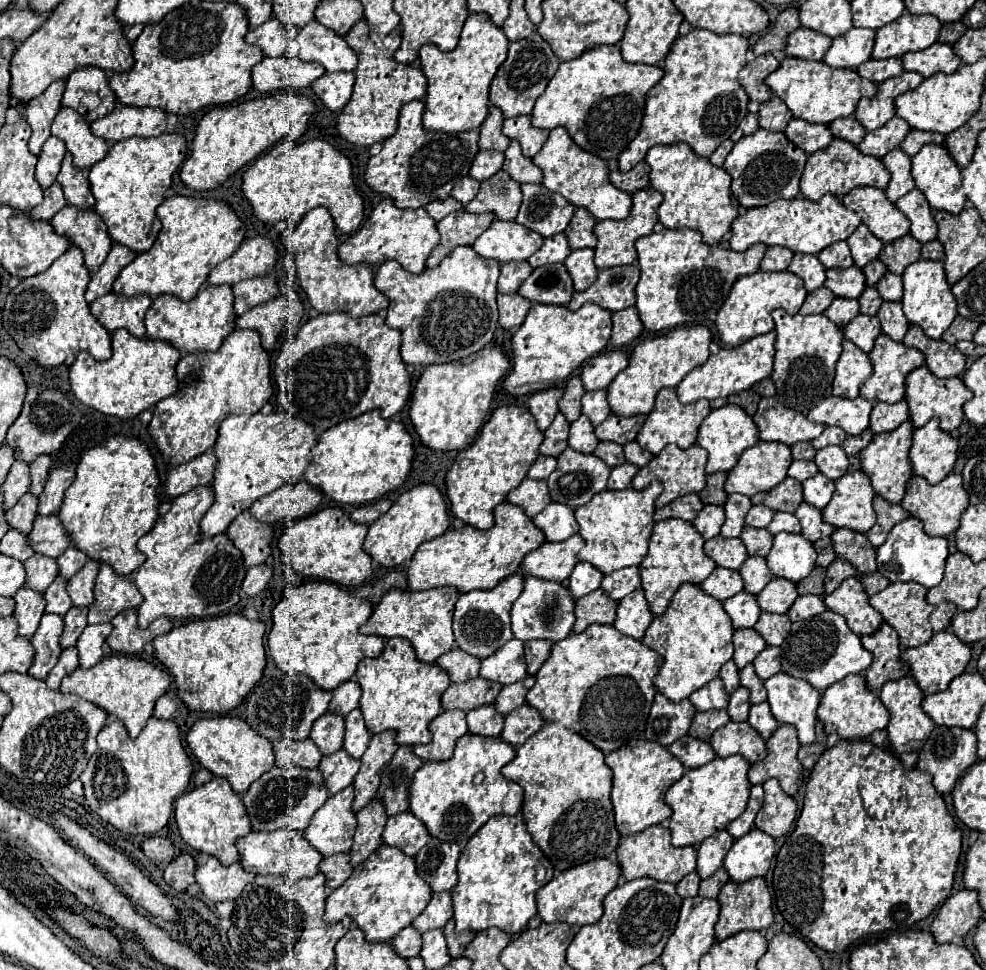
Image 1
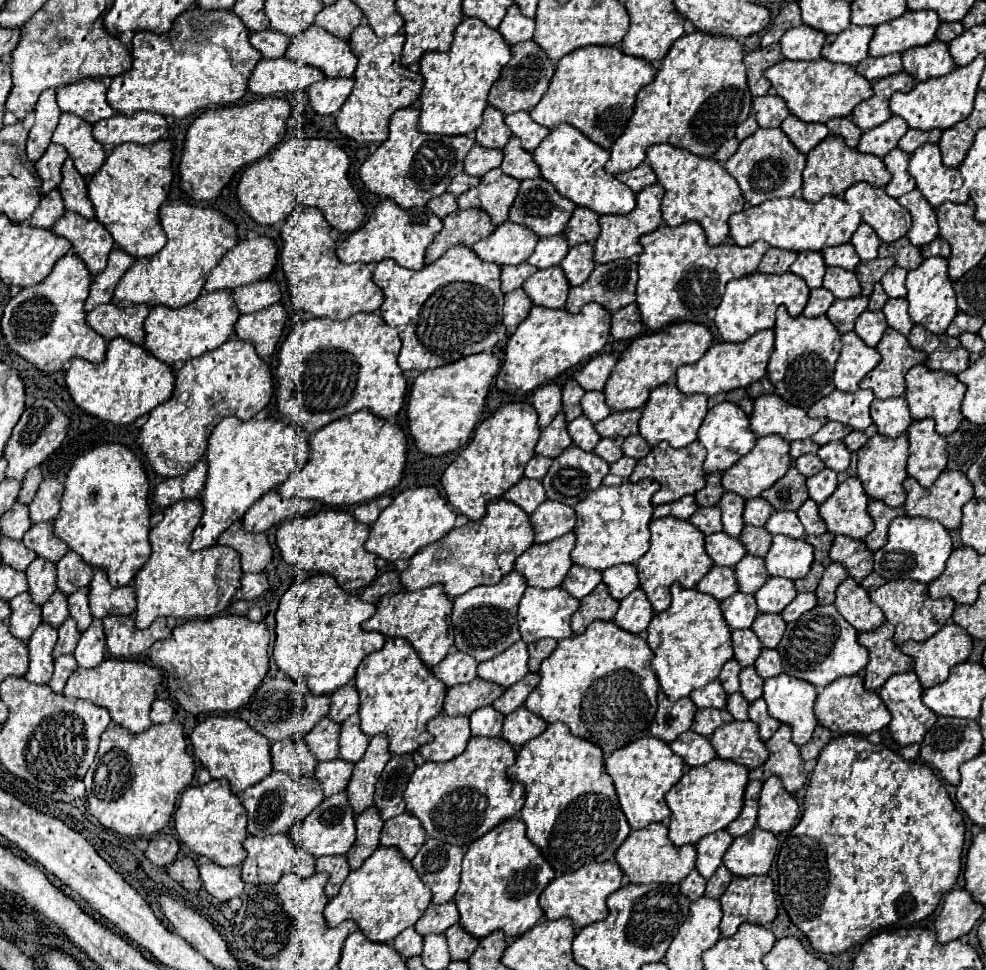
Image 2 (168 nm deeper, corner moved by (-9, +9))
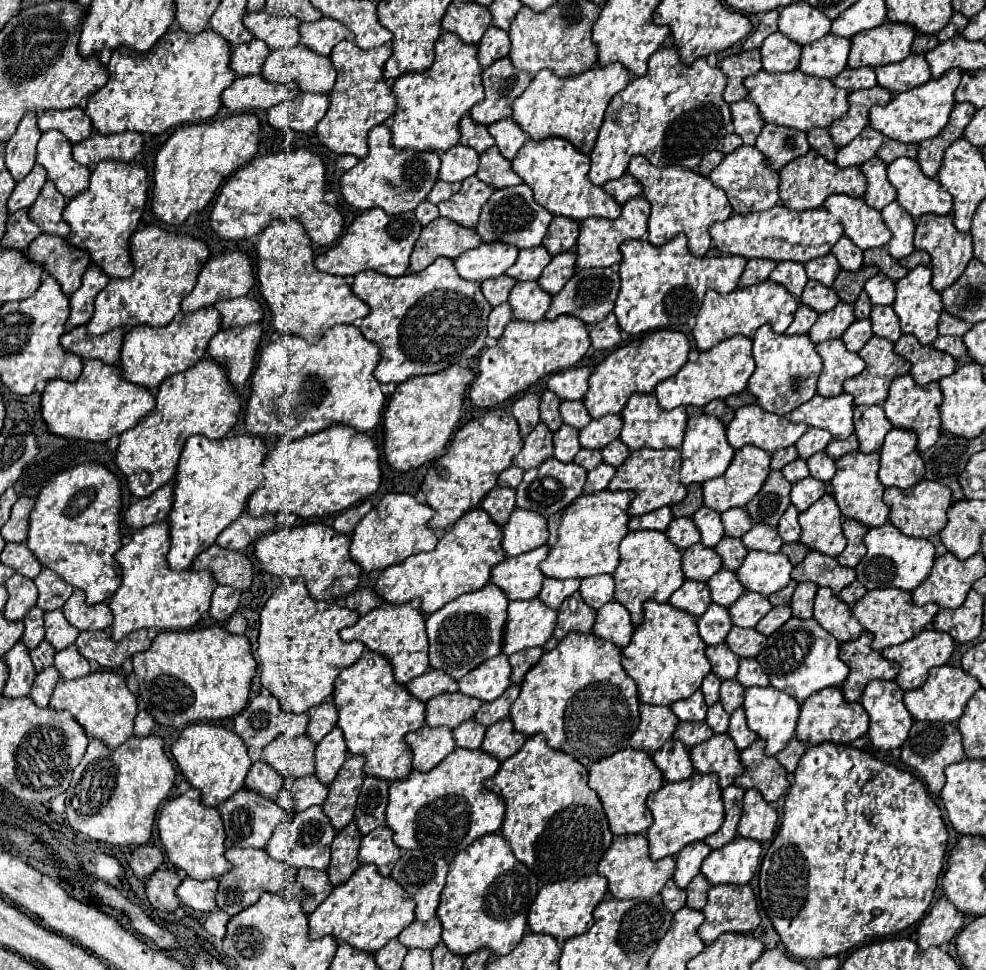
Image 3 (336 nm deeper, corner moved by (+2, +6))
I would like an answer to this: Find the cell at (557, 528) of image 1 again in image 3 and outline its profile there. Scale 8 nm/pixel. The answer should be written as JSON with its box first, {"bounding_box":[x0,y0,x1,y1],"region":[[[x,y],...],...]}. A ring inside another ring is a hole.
{"bounding_box":[501,510,547,558],"region":[[[513,510],[513,516],[509,516],[507,524],[503,526],[501,546],[505,556],[511,558],[543,546],[547,536],[547,520],[539,512]]]}

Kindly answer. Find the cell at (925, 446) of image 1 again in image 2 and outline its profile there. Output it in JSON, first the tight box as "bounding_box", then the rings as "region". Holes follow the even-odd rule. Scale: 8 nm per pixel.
{"bounding_box":[906,419,948,487],"region":[[[932,419],[912,421],[906,433],[910,439],[908,475],[922,487],[930,487],[948,465],[946,437],[936,433]]]}

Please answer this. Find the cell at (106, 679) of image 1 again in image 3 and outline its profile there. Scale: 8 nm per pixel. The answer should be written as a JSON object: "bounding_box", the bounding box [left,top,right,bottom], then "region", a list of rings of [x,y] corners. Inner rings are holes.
{"bounding_box":[49,672,137,750],"region":[[[95,672],[77,680],[59,680],[49,706],[53,710],[67,710],[89,738],[101,740],[107,748],[115,750],[133,736],[137,698],[129,692],[125,678],[117,672]]]}

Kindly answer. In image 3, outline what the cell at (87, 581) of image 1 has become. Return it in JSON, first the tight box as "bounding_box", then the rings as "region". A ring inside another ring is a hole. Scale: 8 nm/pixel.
{"bounding_box":[45,610,79,652],"region":[[[53,610],[45,614],[45,640],[55,648],[55,652],[71,646],[79,632],[77,628],[69,628],[69,624],[65,624],[65,616],[61,610]]]}

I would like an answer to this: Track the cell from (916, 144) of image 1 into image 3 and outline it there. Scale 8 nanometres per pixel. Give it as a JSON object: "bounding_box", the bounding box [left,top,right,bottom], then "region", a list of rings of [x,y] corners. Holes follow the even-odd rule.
{"bounding_box":[877,140,917,164],"region":[[[885,140],[881,144],[881,148],[877,150],[877,156],[881,160],[885,160],[885,164],[891,164],[893,160],[907,156],[907,158],[915,158],[917,156],[917,146],[915,144],[897,144],[895,140]]]}

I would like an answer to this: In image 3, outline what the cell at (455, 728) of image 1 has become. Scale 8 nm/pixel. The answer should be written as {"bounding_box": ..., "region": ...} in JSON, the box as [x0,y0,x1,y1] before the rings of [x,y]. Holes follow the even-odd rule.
{"bounding_box":[405,726,455,772],"region":[[[423,726],[417,732],[409,732],[405,736],[413,752],[413,770],[429,772],[433,770],[447,754],[455,750],[453,734],[449,728],[429,728]]]}

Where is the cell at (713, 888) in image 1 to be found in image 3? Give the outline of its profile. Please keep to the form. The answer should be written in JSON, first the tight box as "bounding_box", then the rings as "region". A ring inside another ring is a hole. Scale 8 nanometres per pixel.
{"bounding_box":[685,874,711,910],"region":[[[697,874],[697,876],[691,880],[689,888],[685,888],[685,892],[687,892],[687,906],[693,908],[693,910],[701,910],[701,908],[705,906],[705,902],[707,902],[707,890],[709,890],[709,888],[711,888],[711,886],[709,886],[709,882],[705,880],[705,876]]]}

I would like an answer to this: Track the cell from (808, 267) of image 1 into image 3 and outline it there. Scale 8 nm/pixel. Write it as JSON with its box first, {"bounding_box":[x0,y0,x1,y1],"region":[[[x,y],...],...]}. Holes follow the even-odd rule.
{"bounding_box":[769,264,807,298],"region":[[[777,264],[775,270],[771,272],[769,276],[771,282],[777,282],[781,286],[785,286],[785,290],[795,296],[795,298],[801,298],[801,292],[807,284],[807,276],[805,276],[805,270],[803,270],[803,264]]]}

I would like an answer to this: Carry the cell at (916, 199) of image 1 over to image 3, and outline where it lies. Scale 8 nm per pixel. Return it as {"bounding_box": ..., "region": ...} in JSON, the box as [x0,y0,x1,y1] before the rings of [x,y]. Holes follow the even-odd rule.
{"bounding_box":[881,202,915,260],"region":[[[891,202],[889,206],[885,206],[881,210],[881,216],[885,226],[891,230],[891,240],[887,244],[889,256],[895,260],[909,256],[915,250],[913,248],[913,232],[915,232],[913,218],[897,202]]]}

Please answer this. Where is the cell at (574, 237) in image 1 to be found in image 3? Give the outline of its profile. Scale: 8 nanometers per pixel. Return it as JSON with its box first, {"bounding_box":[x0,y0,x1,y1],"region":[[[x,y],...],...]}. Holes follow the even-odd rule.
{"bounding_box":[543,216,579,256],"region":[[[555,216],[549,224],[545,238],[543,238],[543,248],[551,256],[573,250],[573,246],[577,244],[577,236],[579,236],[579,224],[577,222]]]}

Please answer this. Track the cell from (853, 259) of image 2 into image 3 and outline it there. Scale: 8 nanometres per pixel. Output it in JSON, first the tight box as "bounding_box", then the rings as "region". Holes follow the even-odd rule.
{"bounding_box":[805,254,839,286],"region":[[[829,254],[829,256],[823,256],[823,258],[817,258],[817,260],[809,260],[805,264],[805,272],[807,272],[807,278],[809,280],[817,280],[821,282],[823,286],[831,286],[833,280],[837,278],[837,272],[839,272],[839,264],[837,260]]]}

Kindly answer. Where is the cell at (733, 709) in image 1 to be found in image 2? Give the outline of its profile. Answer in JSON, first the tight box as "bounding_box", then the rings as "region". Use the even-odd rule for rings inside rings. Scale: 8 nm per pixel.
{"bounding_box":[726,691,748,719],"region":[[[736,691],[736,693],[732,693],[730,697],[728,697],[728,705],[726,705],[726,709],[732,713],[732,717],[734,719],[748,719],[748,701],[744,699],[744,695],[740,693],[740,691]]]}

